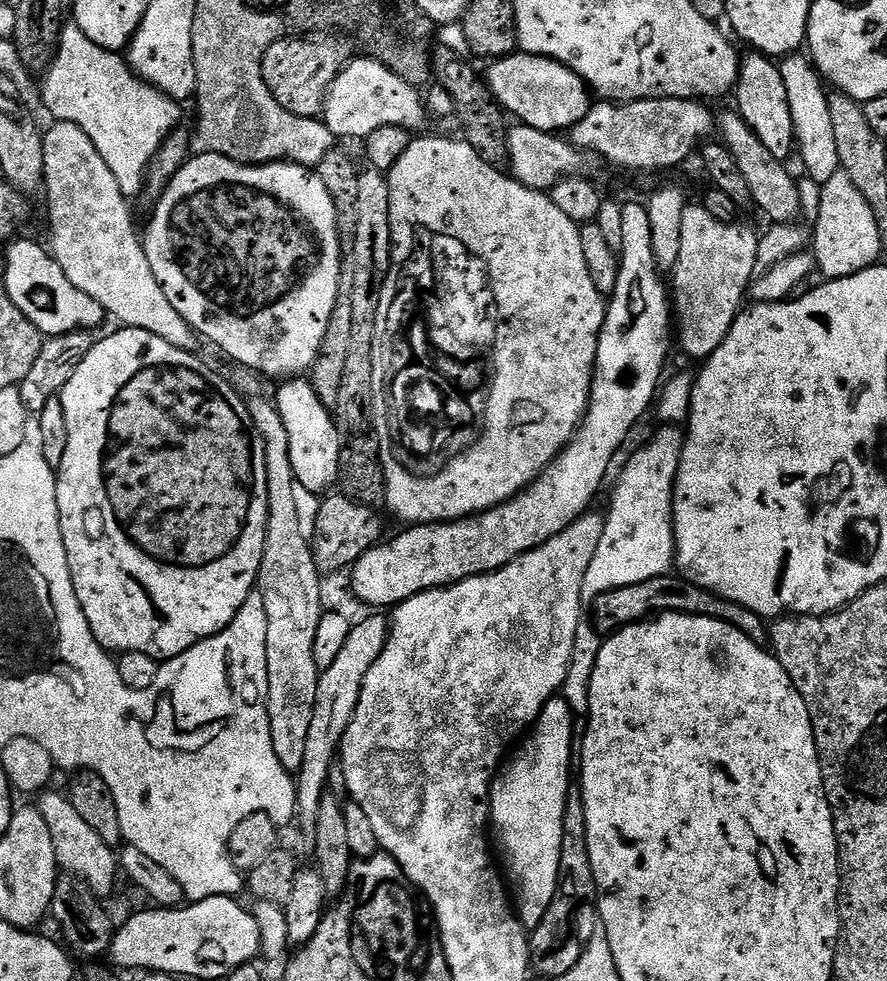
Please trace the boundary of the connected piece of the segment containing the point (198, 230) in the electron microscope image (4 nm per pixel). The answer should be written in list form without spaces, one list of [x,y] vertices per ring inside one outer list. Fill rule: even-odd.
[[[201,151],[201,156],[193,155],[180,167],[178,174],[170,182],[168,189],[162,194],[160,201],[154,205],[156,212],[148,224],[148,233],[142,236],[144,253],[150,262],[150,270],[154,270],[154,278],[162,286],[166,298],[170,298],[170,306],[186,318],[186,322],[205,341],[217,344],[232,360],[237,360],[244,368],[252,372],[261,372],[264,376],[273,376],[276,382],[284,382],[289,378],[300,378],[311,369],[312,363],[320,353],[322,342],[326,338],[326,326],[330,326],[330,318],[334,314],[334,306],[342,294],[340,288],[340,227],[338,214],[334,206],[334,198],[330,190],[322,182],[315,171],[303,164],[239,164],[225,156],[213,152]]]

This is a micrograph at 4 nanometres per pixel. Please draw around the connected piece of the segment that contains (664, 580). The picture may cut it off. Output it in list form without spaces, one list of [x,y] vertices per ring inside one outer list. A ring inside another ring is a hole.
[[[679,574],[654,577],[649,581],[634,582],[630,586],[610,590],[599,596],[597,600],[591,601],[590,608],[592,608],[590,623],[604,638],[620,631],[628,624],[647,621],[653,614],[677,612],[678,614],[725,620],[738,630],[742,630],[742,634],[746,634],[746,638],[750,638],[750,642],[761,646],[767,645],[770,640],[770,628],[765,617],[759,616],[757,612],[751,612],[749,608],[743,608],[738,602],[716,596],[713,592],[707,592],[702,586],[691,584],[689,580]]]

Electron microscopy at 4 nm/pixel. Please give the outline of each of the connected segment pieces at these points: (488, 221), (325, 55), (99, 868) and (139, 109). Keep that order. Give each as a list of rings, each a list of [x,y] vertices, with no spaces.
[[[424,136],[421,140],[413,139],[408,145],[406,154],[402,154],[402,158],[398,158],[398,162],[393,166],[392,171],[387,173],[388,190],[390,194],[390,230],[392,231],[392,261],[390,262],[390,270],[388,277],[384,283],[382,290],[382,302],[378,306],[378,322],[376,323],[376,333],[374,334],[374,363],[373,363],[373,387],[374,387],[374,406],[375,411],[382,411],[389,409],[390,412],[402,410],[414,410],[414,408],[422,408],[420,414],[424,414],[421,419],[419,430],[424,430],[420,438],[415,435],[414,427],[409,422],[399,422],[398,430],[404,432],[398,438],[402,440],[402,444],[398,444],[400,448],[391,449],[394,452],[392,456],[382,456],[382,458],[392,458],[396,456],[396,460],[412,460],[412,464],[404,464],[403,470],[394,468],[394,462],[387,464],[387,471],[384,474],[384,482],[390,482],[390,490],[384,490],[384,499],[387,501],[392,497],[392,480],[408,481],[412,484],[414,494],[448,494],[450,502],[444,502],[450,510],[454,510],[454,520],[462,520],[466,516],[477,516],[480,512],[485,512],[491,508],[496,508],[499,504],[504,504],[511,500],[512,497],[523,492],[529,484],[533,484],[539,476],[542,475],[546,469],[556,459],[556,455],[561,452],[572,438],[574,426],[579,425],[584,419],[584,414],[588,410],[588,399],[592,393],[592,375],[596,369],[596,351],[598,350],[598,338],[600,331],[604,325],[604,313],[606,311],[606,298],[594,286],[594,282],[590,279],[590,270],[586,270],[586,258],[582,255],[582,238],[580,237],[579,227],[570,218],[566,218],[566,214],[562,214],[562,210],[558,210],[558,206],[554,206],[551,195],[543,192],[535,192],[532,188],[522,186],[511,175],[505,174],[503,176],[501,169],[494,164],[487,164],[487,162],[478,154],[478,150],[474,150],[471,145],[467,143],[464,138],[458,140],[451,140],[448,136]]]
[[[332,34],[323,38],[282,38],[274,42],[262,58],[262,78],[266,78],[266,86],[270,86],[270,94],[274,94],[278,106],[290,110],[290,114],[319,117],[324,111],[329,86],[350,60],[343,42]]]
[[[45,790],[39,793],[38,807],[46,827],[50,830],[50,842],[54,842],[57,865],[67,875],[76,876],[96,896],[107,898],[116,888],[118,876],[117,853],[95,832],[76,811],[63,791]]]
[[[73,20],[67,21],[60,33],[56,56],[45,78],[42,98],[45,108],[54,116],[52,118],[58,122],[68,121],[85,130],[98,154],[102,154],[102,162],[110,166],[110,174],[114,174],[118,190],[129,198],[139,197],[148,174],[148,164],[164,139],[177,131],[181,105],[133,72],[123,55],[99,48]]]

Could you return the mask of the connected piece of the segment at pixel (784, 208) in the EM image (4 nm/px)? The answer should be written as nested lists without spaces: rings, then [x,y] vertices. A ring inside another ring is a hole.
[[[735,110],[719,113],[718,116],[718,136],[725,148],[732,151],[732,156],[738,162],[738,170],[742,170],[742,178],[746,178],[746,186],[750,186],[750,194],[752,195],[752,203],[758,209],[761,208],[766,215],[769,216],[773,225],[791,225],[796,219],[795,216],[801,215],[801,207],[799,200],[799,186],[797,177],[792,177],[784,167],[785,161],[774,158],[766,147],[762,146],[762,142],[758,142],[758,134],[754,134],[754,130],[750,130],[750,126],[740,117],[740,113]]]

